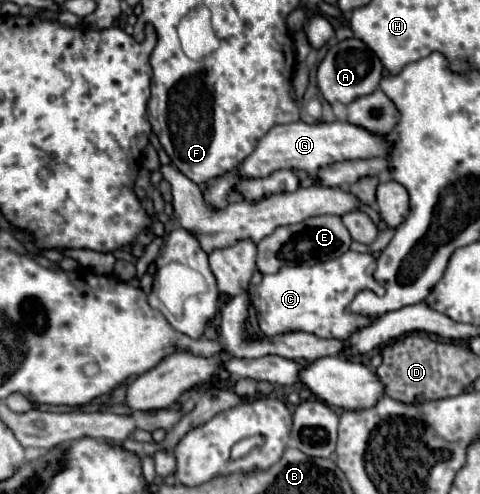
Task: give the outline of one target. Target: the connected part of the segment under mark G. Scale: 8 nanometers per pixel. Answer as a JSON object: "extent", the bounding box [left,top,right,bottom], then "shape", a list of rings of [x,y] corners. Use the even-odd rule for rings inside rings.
{"extent":[204,121,390,209],"shape":[[[302,121],[288,123],[288,125],[274,125],[256,145],[254,153],[248,155],[236,169],[216,177],[208,183],[204,189],[204,201],[212,205],[212,209],[224,209],[228,205],[228,195],[236,189],[236,185],[242,179],[262,179],[278,169],[304,169],[310,175],[318,171],[318,167],[326,167],[336,161],[348,161],[348,159],[370,159],[370,157],[382,157],[386,155],[390,145],[384,141],[384,137],[372,135],[366,129],[360,129],[356,125],[334,121],[334,123],[316,123],[308,125]]]}

